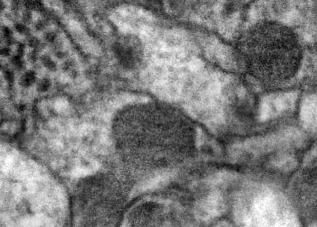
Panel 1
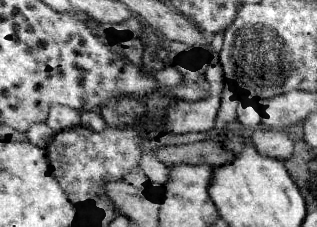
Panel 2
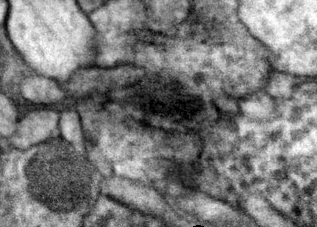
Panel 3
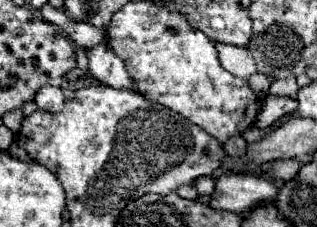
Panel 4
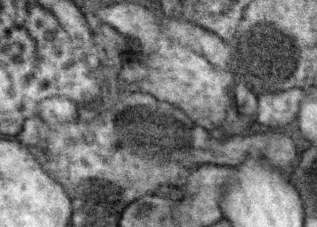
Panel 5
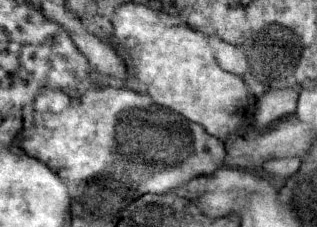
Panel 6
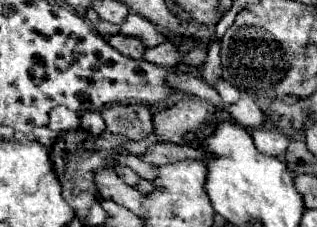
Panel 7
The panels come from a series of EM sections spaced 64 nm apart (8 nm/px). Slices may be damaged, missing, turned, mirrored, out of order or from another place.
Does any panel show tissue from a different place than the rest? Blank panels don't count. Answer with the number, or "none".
none

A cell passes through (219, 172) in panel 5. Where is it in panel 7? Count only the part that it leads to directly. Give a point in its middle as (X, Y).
(180, 213)

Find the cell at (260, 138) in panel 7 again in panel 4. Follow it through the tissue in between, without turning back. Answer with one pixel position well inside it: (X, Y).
(286, 170)

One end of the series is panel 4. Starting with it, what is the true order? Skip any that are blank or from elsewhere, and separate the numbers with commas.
4, 6, 1, 5, 3, 2, 7

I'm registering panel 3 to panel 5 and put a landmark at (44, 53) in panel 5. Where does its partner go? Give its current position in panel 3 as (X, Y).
(277, 165)

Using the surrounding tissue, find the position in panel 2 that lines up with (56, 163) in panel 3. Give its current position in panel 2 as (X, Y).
(264, 72)

